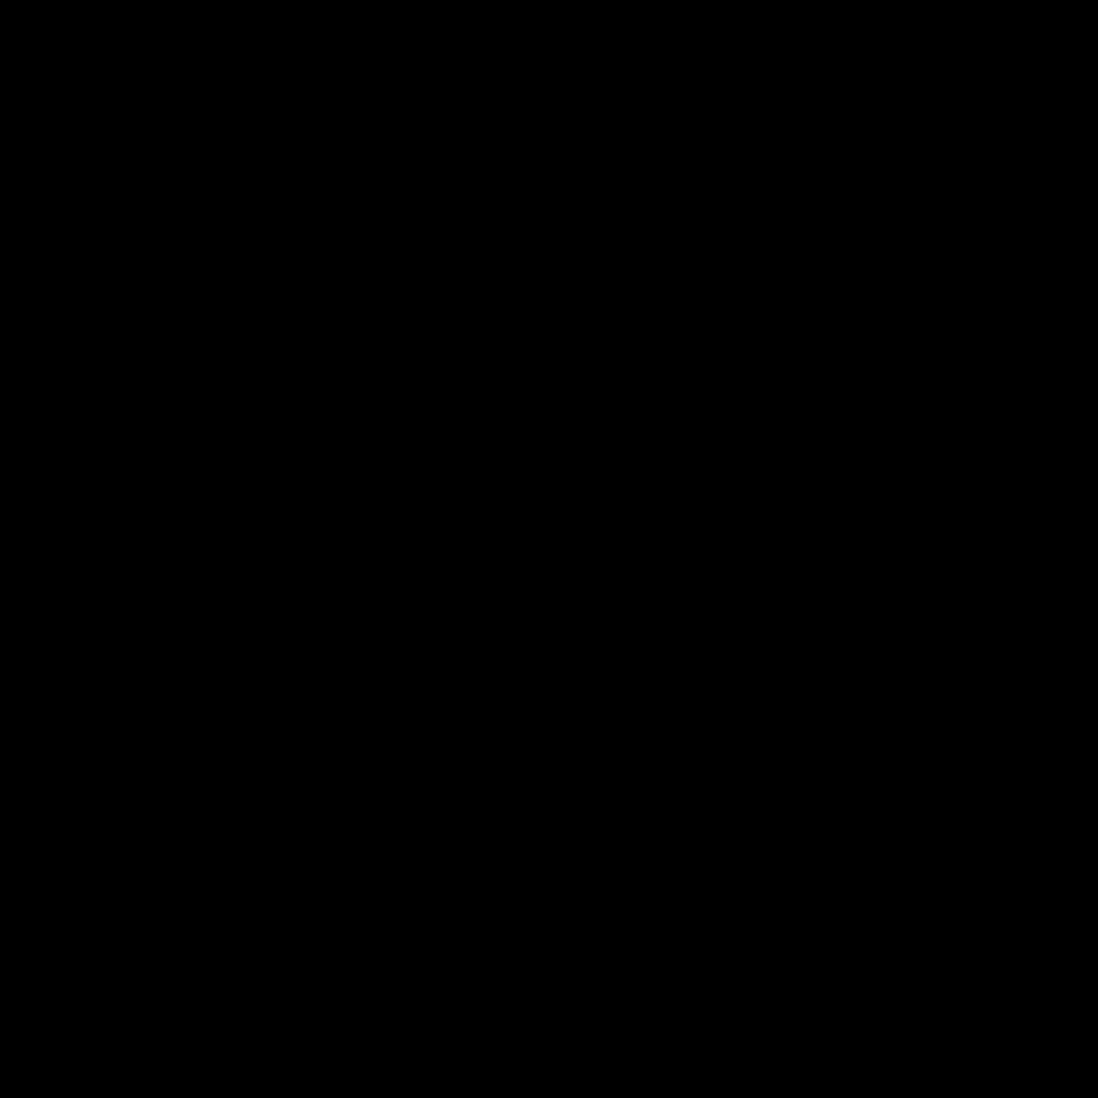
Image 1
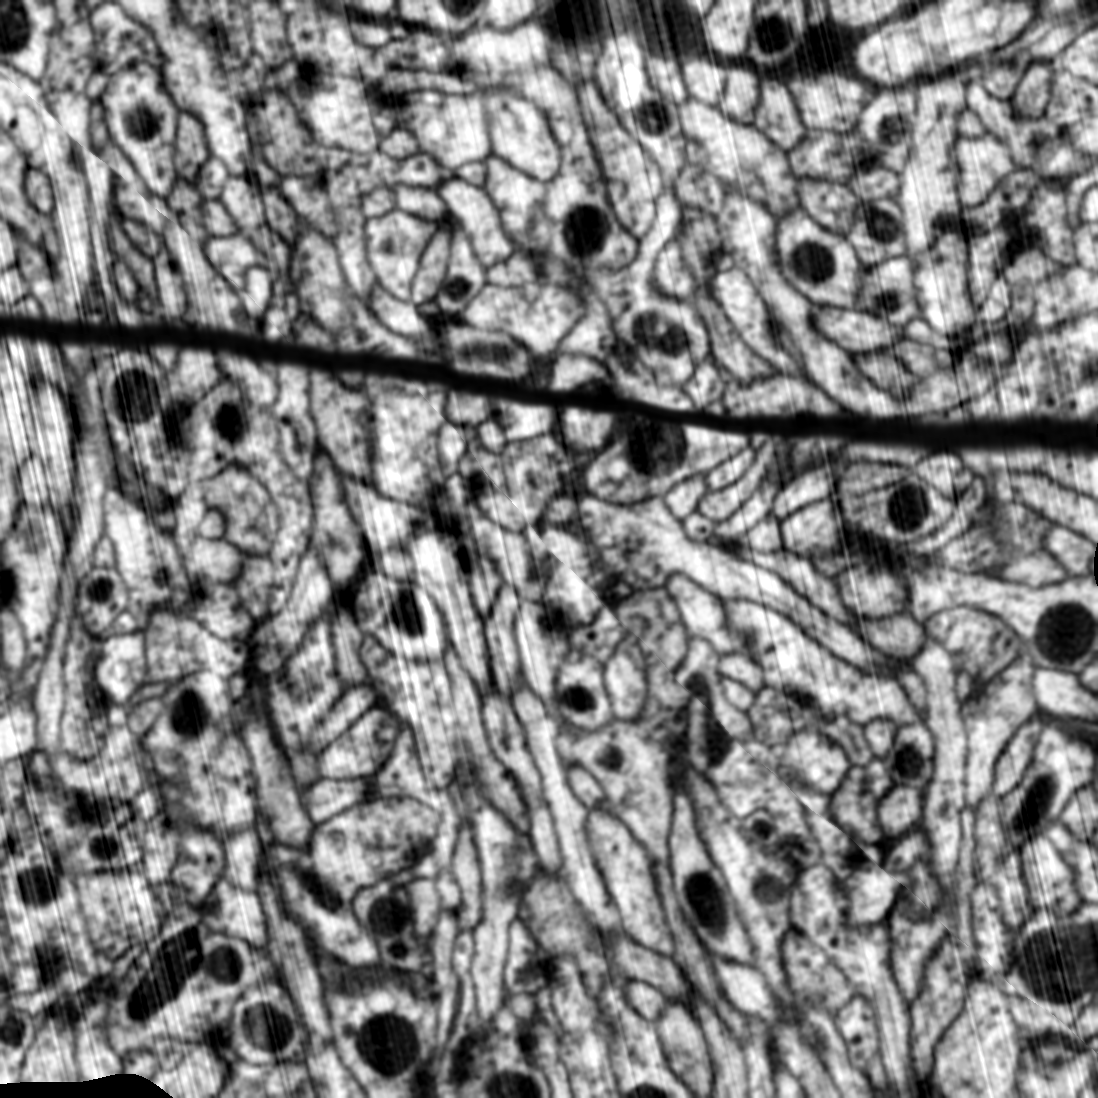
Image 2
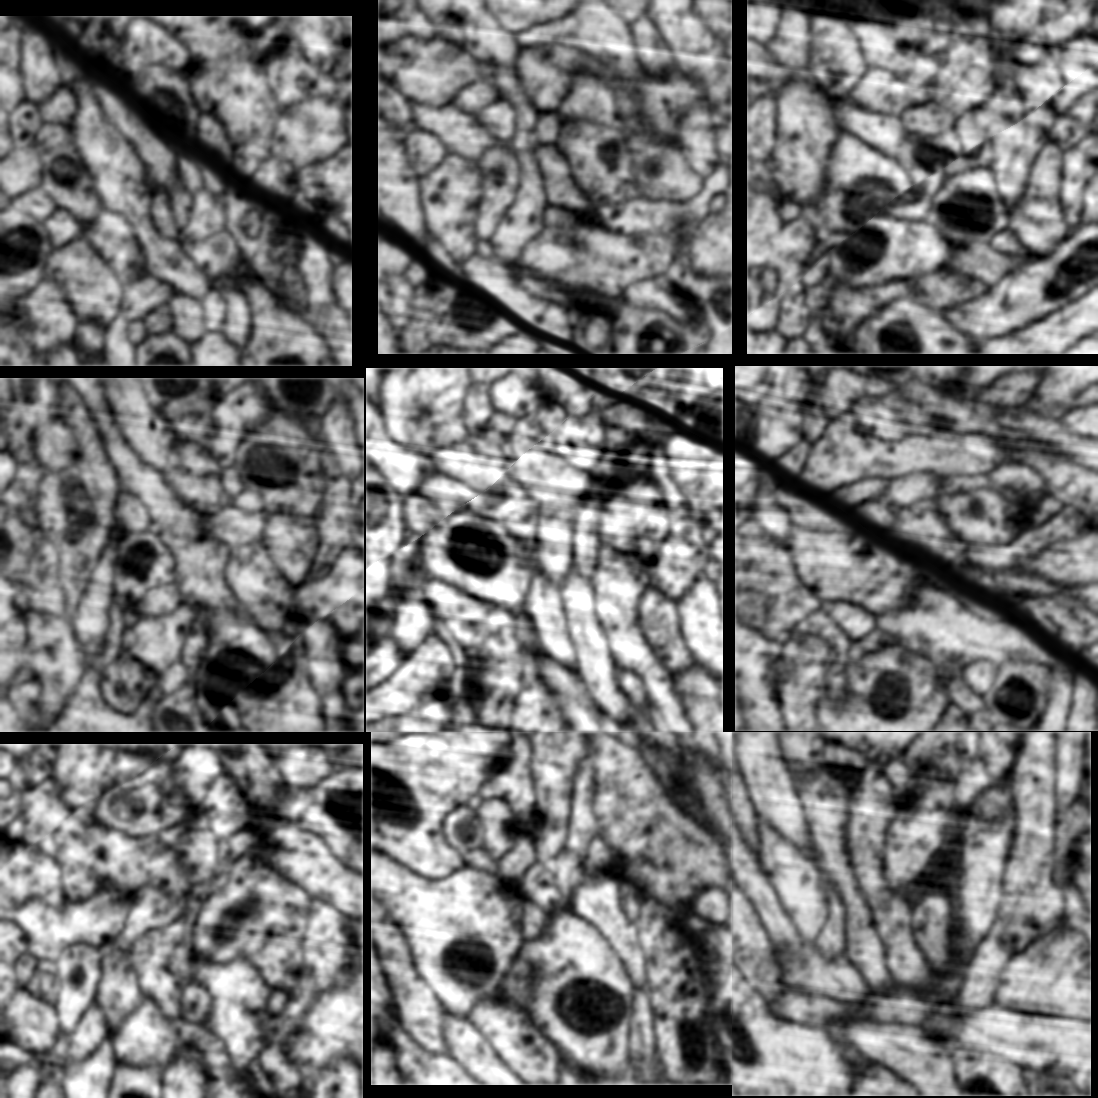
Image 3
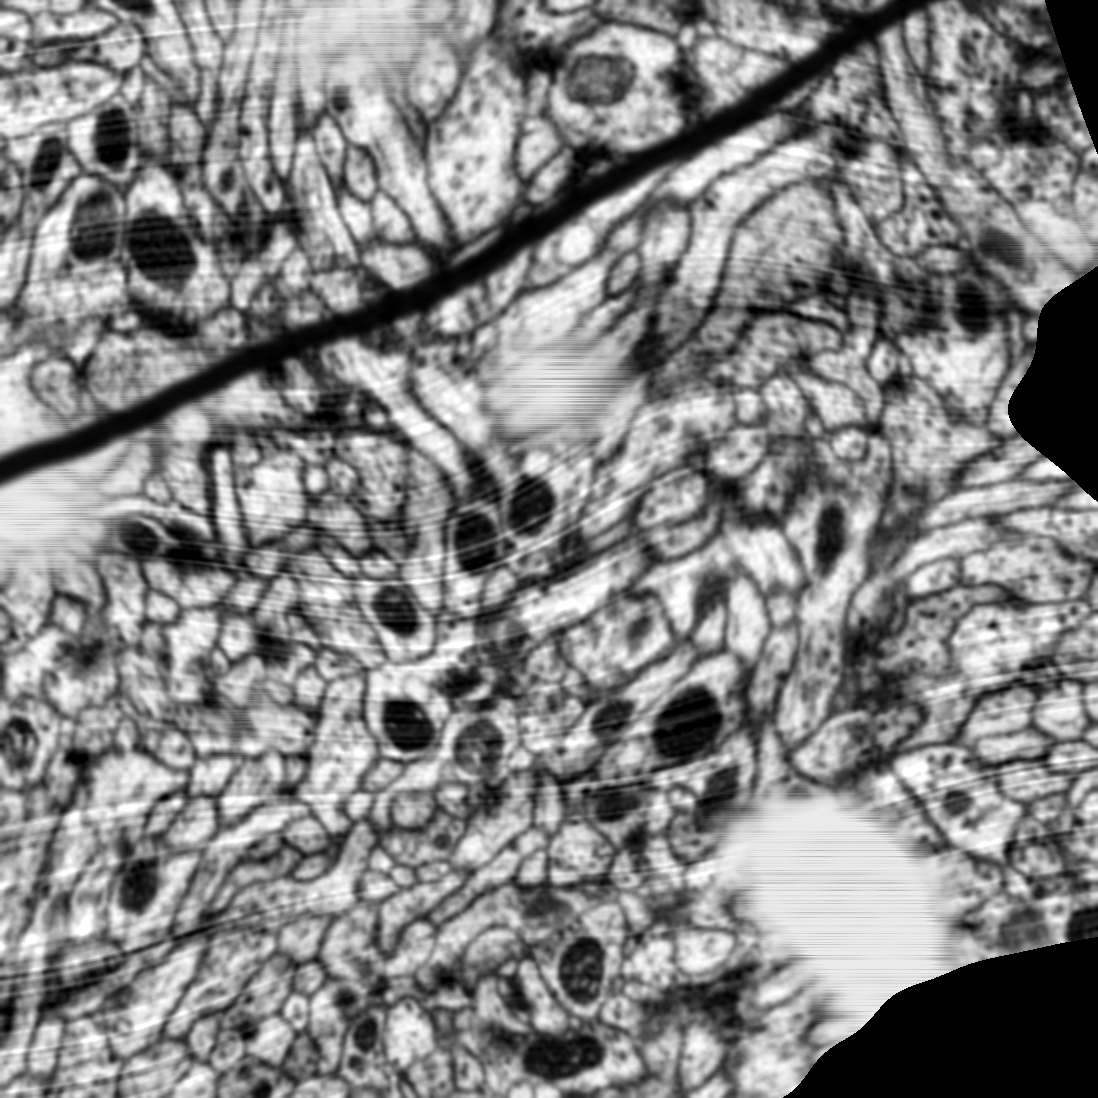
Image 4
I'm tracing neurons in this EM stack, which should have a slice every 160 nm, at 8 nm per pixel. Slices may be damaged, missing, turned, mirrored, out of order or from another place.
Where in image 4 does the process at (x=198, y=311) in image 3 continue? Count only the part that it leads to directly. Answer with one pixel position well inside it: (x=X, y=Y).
(x=332, y=892)

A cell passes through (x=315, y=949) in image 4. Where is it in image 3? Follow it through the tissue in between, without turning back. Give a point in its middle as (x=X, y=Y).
(x=111, y=236)

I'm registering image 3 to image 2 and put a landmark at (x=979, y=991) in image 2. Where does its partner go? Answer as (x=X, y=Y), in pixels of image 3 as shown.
(x=1060, y=897)

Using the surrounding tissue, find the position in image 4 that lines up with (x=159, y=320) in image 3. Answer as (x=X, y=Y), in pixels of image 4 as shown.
(x=379, y=847)

